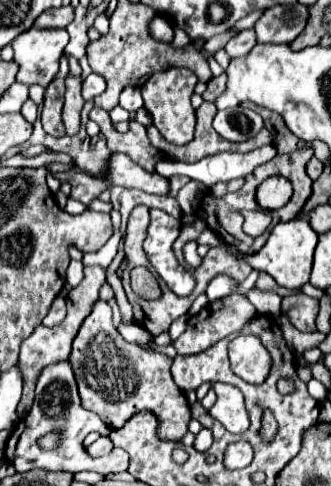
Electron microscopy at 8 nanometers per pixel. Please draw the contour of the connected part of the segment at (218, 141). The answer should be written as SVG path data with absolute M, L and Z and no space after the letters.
M203 102L201 108L197 110L195 138L189 144L185 144L185 146L169 144L159 134L159 130L155 126L149 126L147 128L147 136L149 136L151 144L157 150L161 150L161 152L165 152L165 154L169 154L169 156L173 156L173 158L177 158L181 162L195 162L195 160L201 160L201 158L205 158L209 154L219 154L219 152L241 152L241 154L245 154L245 152L251 152L251 150L261 148L265 144L271 144L271 132L265 130L265 128L255 138L251 138L251 140L227 142L211 126L211 120L213 120L211 118L213 116L211 114L211 104L213 102Z

